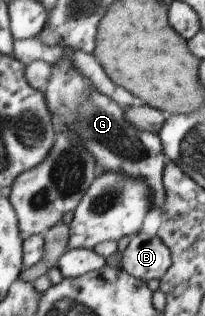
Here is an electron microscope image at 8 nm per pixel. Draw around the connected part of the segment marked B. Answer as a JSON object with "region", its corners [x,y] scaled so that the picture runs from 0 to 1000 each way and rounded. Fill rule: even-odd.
{"region":[[[678,734],[639,747],[595,794],[580,842],[620,867],[717,892],[780,886],[829,839],[829,788],[761,747]]]}

